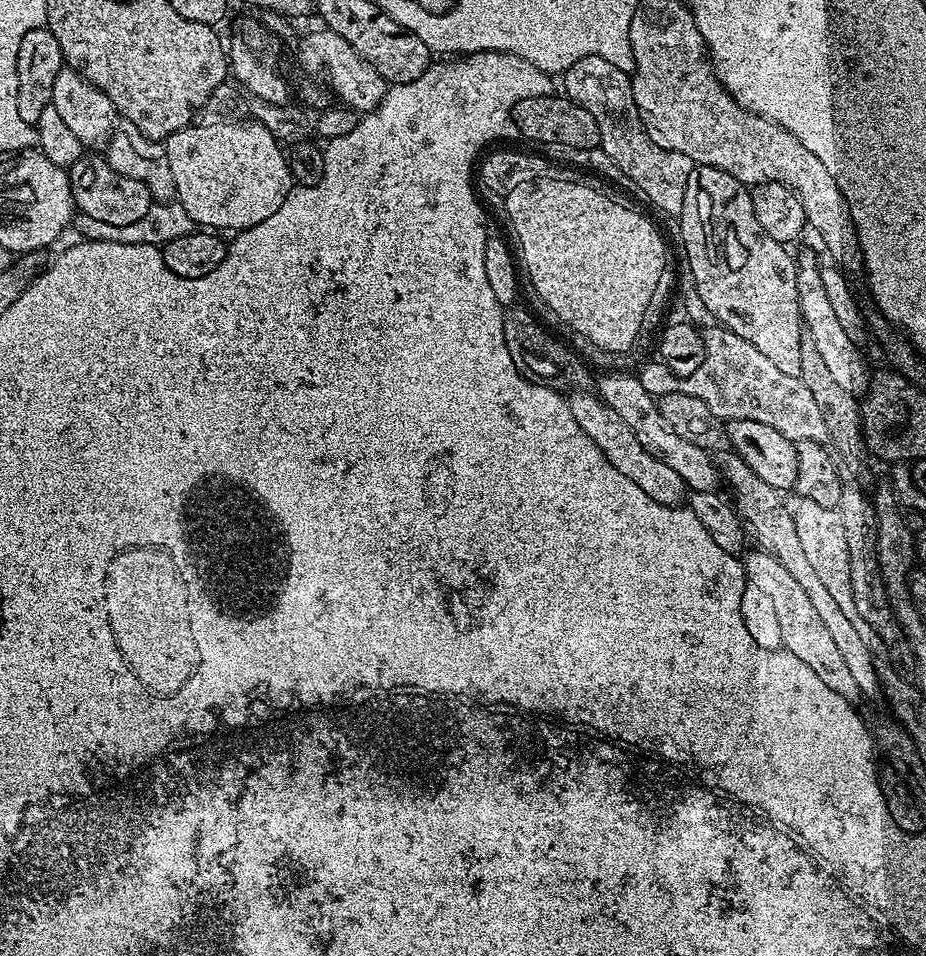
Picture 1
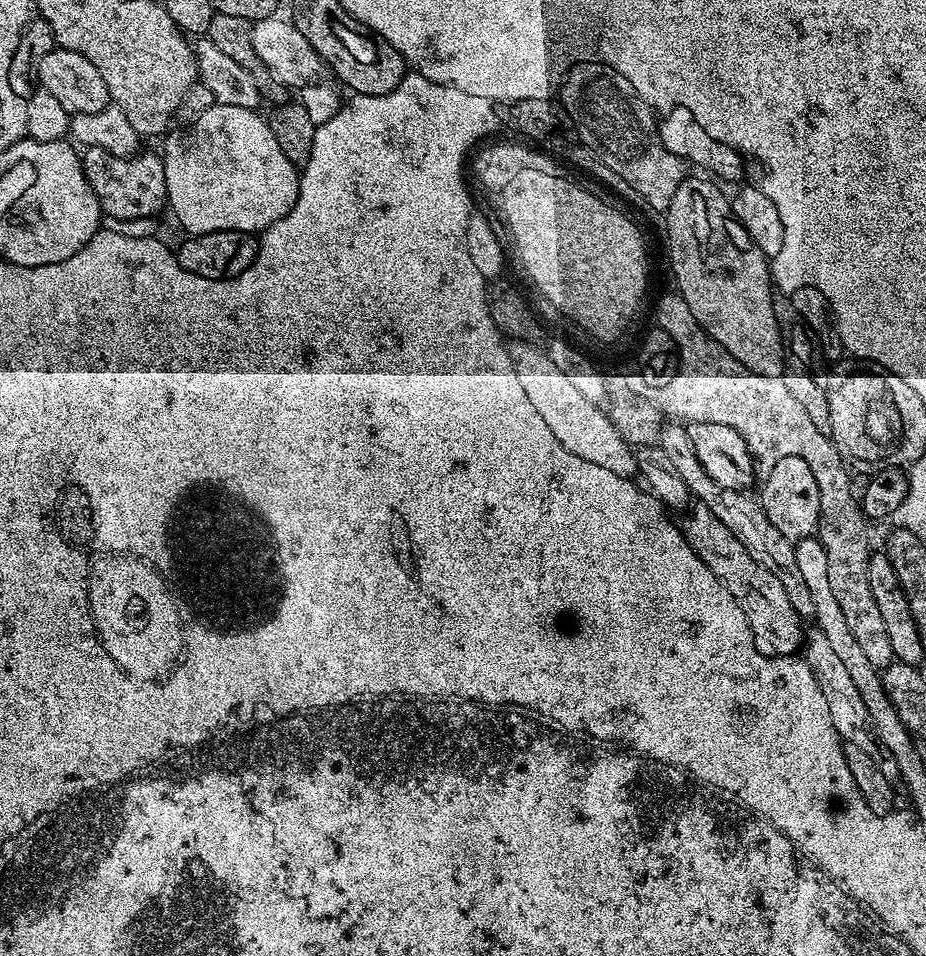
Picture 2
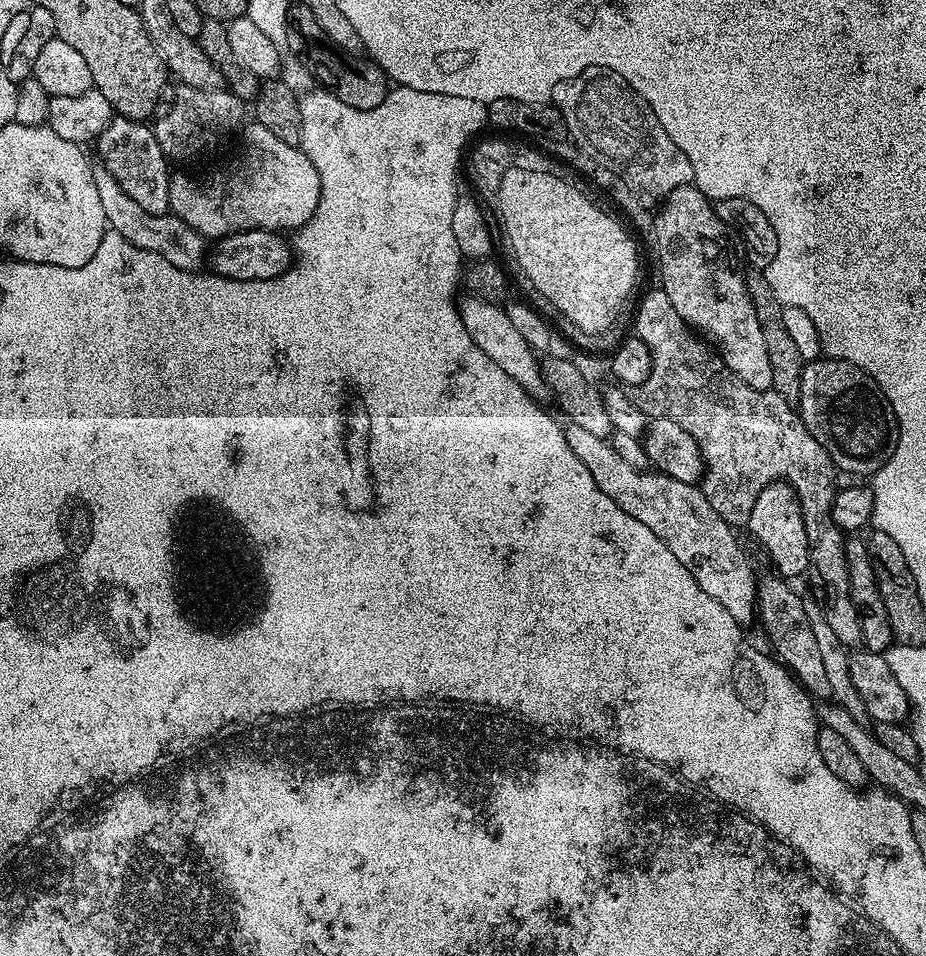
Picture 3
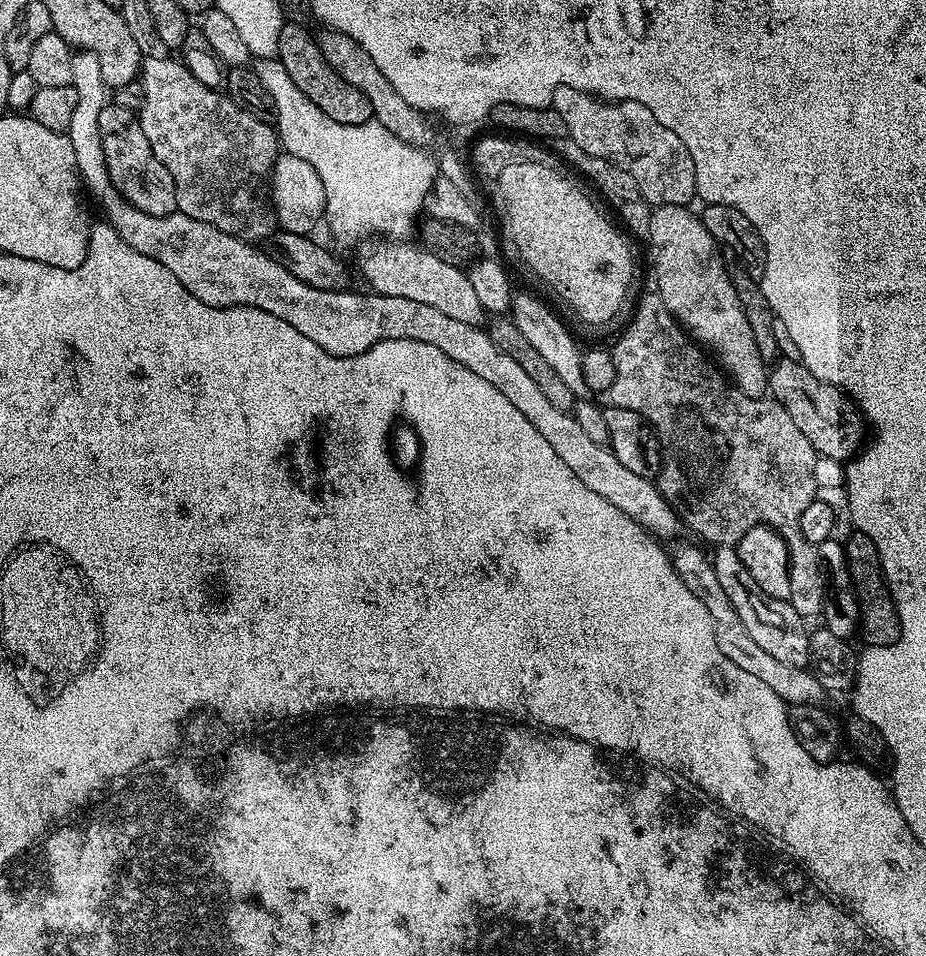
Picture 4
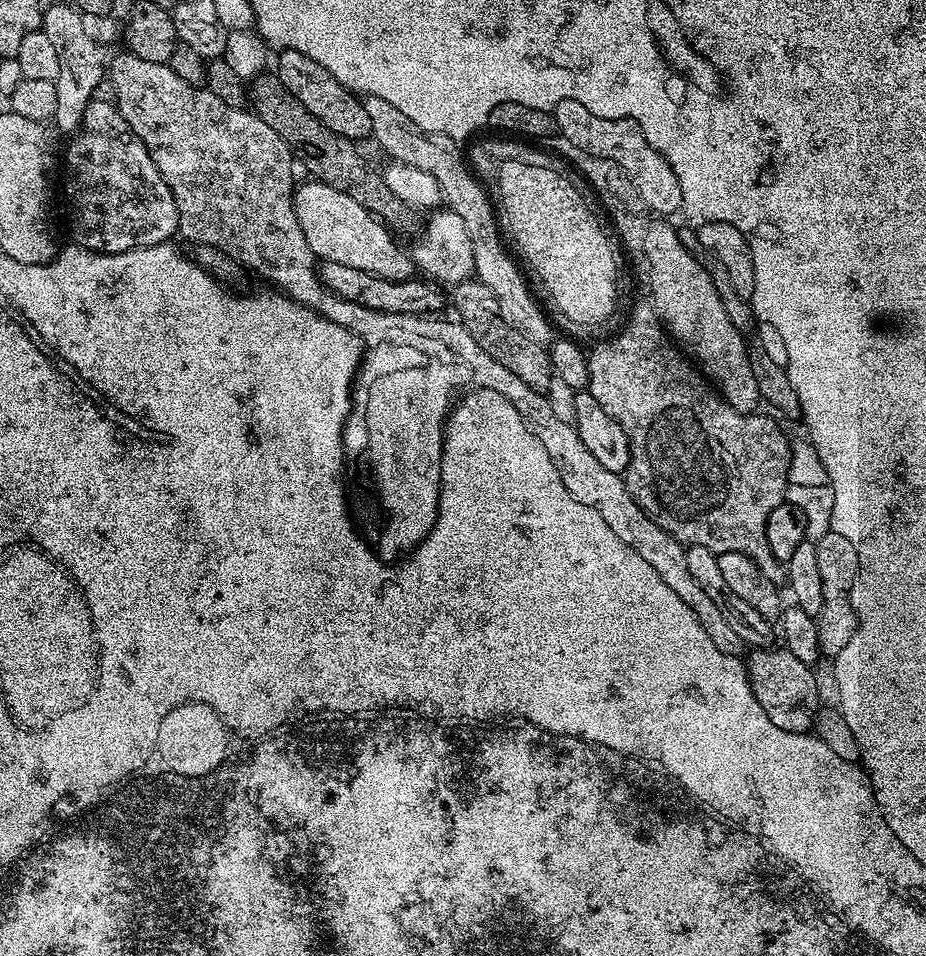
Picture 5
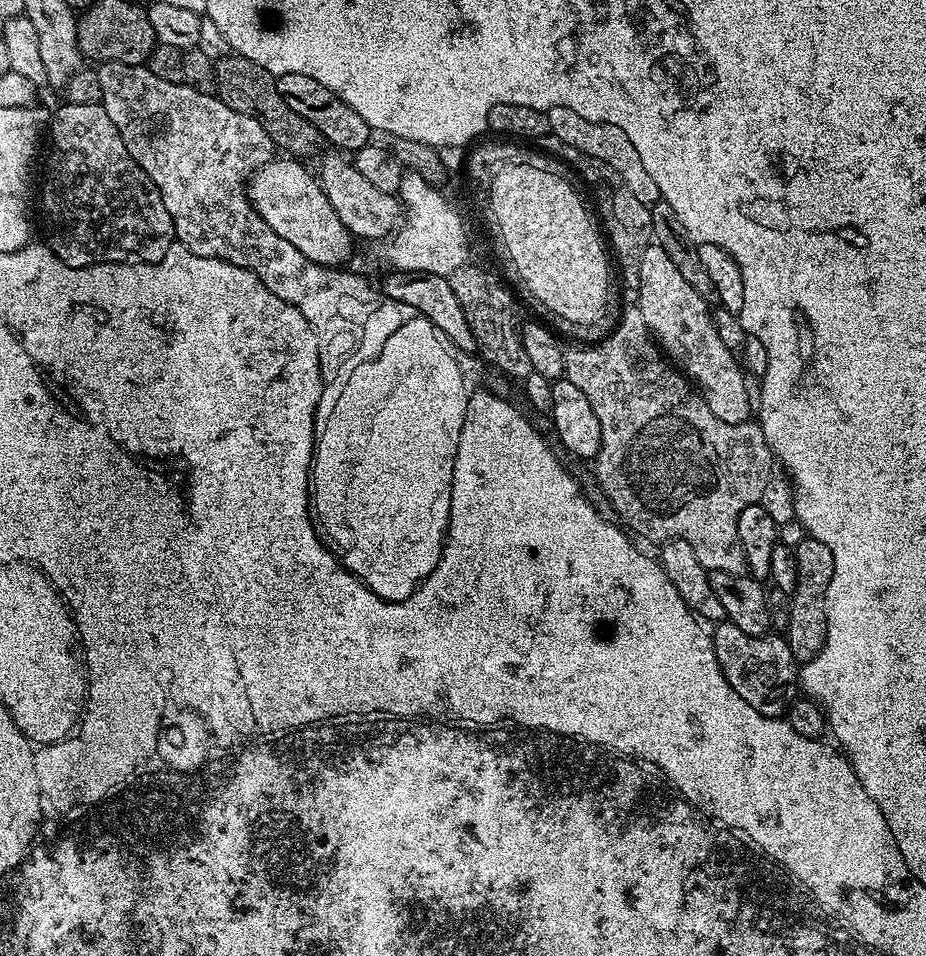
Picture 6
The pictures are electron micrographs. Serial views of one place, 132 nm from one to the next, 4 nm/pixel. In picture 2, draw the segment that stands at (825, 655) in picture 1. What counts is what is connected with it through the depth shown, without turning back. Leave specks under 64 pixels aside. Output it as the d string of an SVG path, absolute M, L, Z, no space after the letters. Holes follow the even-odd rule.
M701 504L695 507L687 522L684 522L688 544L700 560L706 562L707 568L723 582L737 609L746 614L756 652L764 657L795 655L804 642L804 625L802 617L792 608L780 580L753 560L744 544L706 507Z

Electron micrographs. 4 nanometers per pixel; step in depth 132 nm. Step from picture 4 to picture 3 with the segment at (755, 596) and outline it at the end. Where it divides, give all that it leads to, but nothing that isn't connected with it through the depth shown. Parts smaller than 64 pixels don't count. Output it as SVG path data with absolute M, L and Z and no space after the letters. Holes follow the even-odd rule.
M761 575L756 585L756 595L758 597L758 620L764 623L764 632L768 635L768 640L772 643L771 651L775 659L779 660L785 668L789 669L793 676L800 681L801 688L813 697L828 698L831 694L830 678L826 678L826 665L822 662L822 653L818 650L818 641L814 638L814 630L810 630L810 622L806 618L804 600L794 589L791 588L787 579L779 575Z

